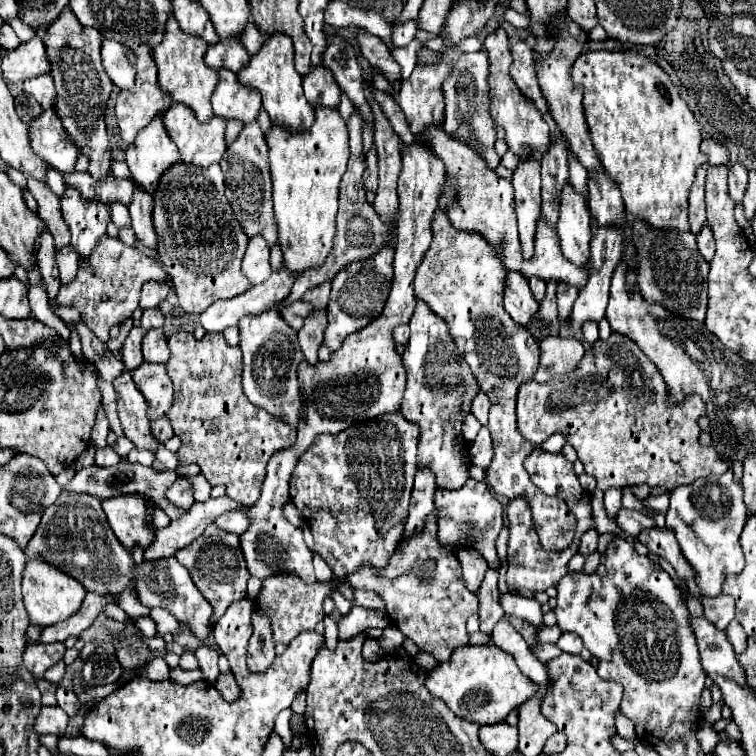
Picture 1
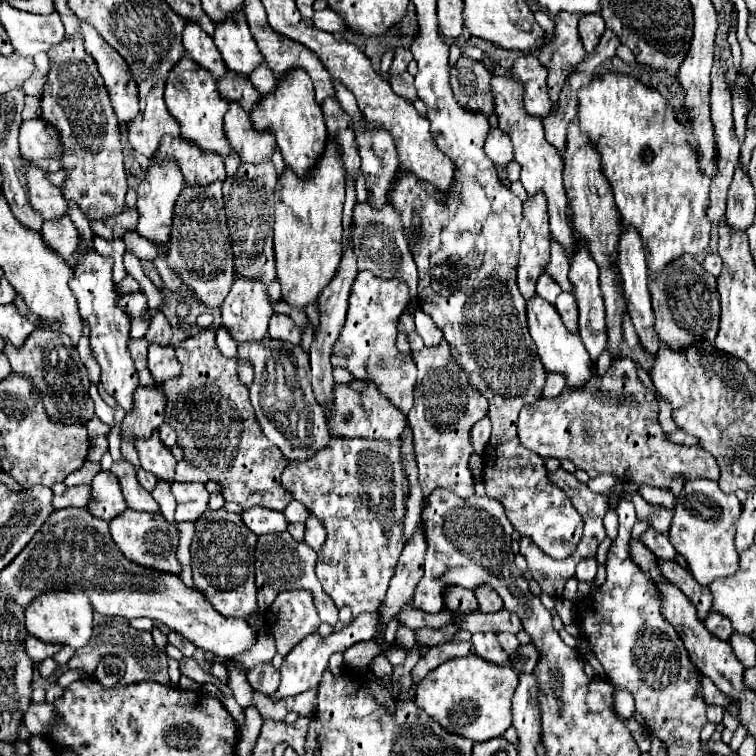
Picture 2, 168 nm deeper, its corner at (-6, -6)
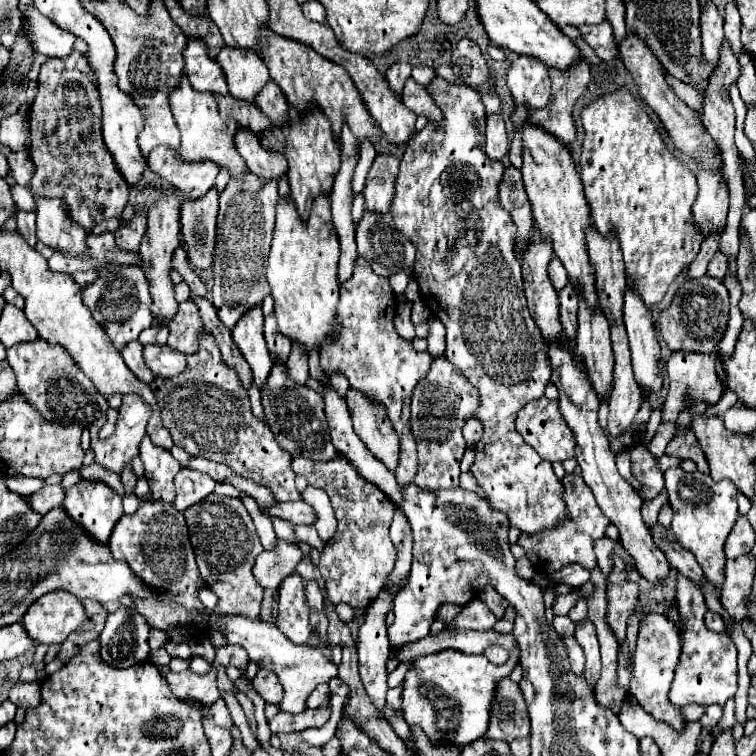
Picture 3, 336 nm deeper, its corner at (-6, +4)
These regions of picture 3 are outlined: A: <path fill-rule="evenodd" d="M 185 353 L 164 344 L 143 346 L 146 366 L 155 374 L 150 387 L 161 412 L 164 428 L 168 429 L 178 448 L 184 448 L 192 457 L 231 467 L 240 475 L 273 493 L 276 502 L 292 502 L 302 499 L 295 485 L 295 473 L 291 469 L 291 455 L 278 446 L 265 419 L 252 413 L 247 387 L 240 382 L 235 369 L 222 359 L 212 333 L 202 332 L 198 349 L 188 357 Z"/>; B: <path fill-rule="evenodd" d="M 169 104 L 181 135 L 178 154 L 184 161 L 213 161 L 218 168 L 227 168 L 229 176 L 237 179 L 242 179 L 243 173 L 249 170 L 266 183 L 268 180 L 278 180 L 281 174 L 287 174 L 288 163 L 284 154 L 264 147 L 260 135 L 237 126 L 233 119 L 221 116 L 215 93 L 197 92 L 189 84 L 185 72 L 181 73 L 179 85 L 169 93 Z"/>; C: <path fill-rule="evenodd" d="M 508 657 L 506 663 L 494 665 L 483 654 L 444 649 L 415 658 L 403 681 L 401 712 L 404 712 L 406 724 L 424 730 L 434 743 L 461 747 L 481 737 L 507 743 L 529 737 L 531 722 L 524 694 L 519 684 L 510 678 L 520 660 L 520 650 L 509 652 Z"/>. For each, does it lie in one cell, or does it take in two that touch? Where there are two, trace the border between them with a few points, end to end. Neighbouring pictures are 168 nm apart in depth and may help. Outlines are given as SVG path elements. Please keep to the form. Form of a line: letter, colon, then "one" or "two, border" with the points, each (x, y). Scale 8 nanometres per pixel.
A: two, border (186, 367), (181, 373), (173, 376), (155, 378)
B: two, border (237, 126), (232, 135), (233, 144), (247, 169)
C: two, border (509, 677), (502, 678), (496, 684), (496, 692), (484, 736)

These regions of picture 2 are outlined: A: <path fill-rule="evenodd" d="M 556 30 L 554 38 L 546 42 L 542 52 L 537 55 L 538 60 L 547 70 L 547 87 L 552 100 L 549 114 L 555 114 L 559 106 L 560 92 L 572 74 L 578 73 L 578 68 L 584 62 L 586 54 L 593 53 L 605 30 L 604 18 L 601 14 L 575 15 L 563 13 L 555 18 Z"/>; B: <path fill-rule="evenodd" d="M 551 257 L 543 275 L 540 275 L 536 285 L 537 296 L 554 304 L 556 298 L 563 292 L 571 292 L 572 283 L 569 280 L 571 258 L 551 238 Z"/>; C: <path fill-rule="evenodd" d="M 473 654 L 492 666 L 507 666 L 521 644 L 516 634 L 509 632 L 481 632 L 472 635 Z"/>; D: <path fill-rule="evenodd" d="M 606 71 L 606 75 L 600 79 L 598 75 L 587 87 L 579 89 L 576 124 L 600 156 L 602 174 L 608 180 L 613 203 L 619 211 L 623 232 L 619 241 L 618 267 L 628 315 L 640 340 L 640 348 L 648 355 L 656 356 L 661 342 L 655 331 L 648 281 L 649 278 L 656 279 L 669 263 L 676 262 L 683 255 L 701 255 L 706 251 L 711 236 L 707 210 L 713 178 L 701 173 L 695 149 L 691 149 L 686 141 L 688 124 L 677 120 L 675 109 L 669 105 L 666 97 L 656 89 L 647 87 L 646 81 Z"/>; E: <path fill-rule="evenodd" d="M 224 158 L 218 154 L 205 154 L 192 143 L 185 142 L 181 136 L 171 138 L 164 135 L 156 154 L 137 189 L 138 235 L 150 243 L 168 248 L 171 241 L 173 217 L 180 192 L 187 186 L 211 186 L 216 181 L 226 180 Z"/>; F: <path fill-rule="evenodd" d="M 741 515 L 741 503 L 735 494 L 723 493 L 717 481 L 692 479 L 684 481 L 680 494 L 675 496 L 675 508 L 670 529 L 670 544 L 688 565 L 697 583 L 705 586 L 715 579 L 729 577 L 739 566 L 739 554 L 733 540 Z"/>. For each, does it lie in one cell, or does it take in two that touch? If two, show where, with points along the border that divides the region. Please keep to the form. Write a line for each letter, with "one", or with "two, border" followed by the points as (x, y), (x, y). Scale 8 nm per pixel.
A: two, border (580, 16), (577, 23), (577, 31), (586, 53)
B: two, border (545, 272), (559, 285), (562, 292)
C: two, border (497, 632), (496, 636), (499, 645), (510, 658)
D: two, border (623, 230), (633, 229), (639, 236), (643, 245), (644, 262), (649, 277)
E: two, border (153, 157), (158, 161), (174, 161), (179, 169), (180, 176), (186, 184)
F: one

